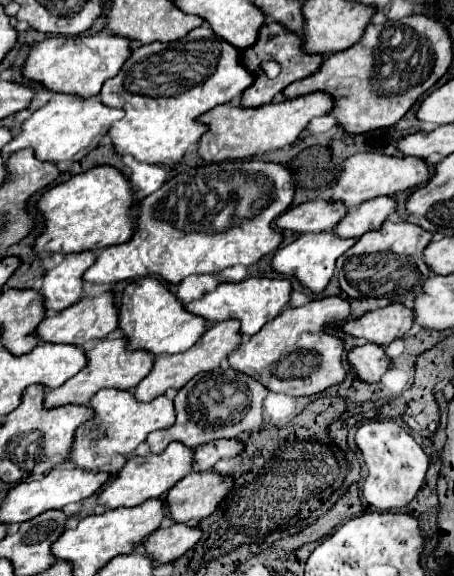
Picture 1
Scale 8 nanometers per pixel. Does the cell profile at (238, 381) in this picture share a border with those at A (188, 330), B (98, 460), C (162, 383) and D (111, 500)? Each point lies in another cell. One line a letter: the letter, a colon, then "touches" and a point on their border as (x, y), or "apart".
A: apart
B: touches (166, 426)
C: touches (199, 373)
D: touches (171, 443)

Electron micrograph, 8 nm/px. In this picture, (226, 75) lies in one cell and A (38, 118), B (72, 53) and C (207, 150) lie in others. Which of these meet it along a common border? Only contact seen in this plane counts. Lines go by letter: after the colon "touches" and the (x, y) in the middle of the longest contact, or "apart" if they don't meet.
A: touches (113, 106)
B: touches (118, 71)
C: touches (208, 112)

